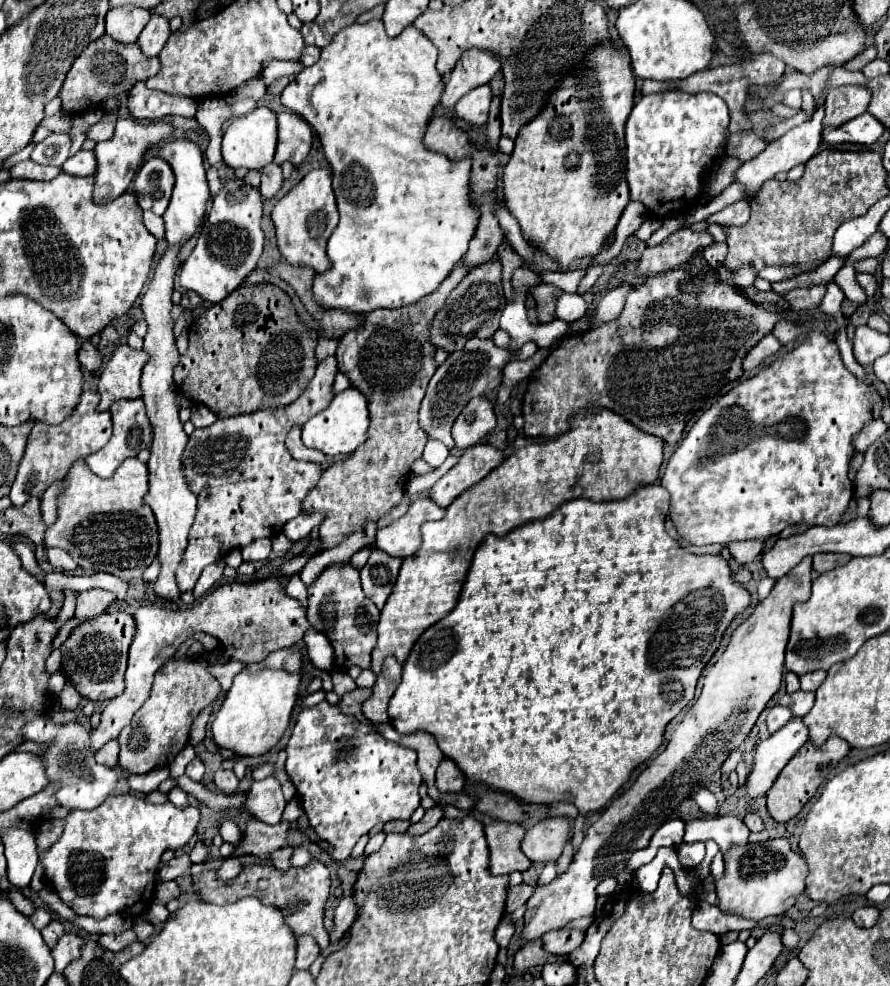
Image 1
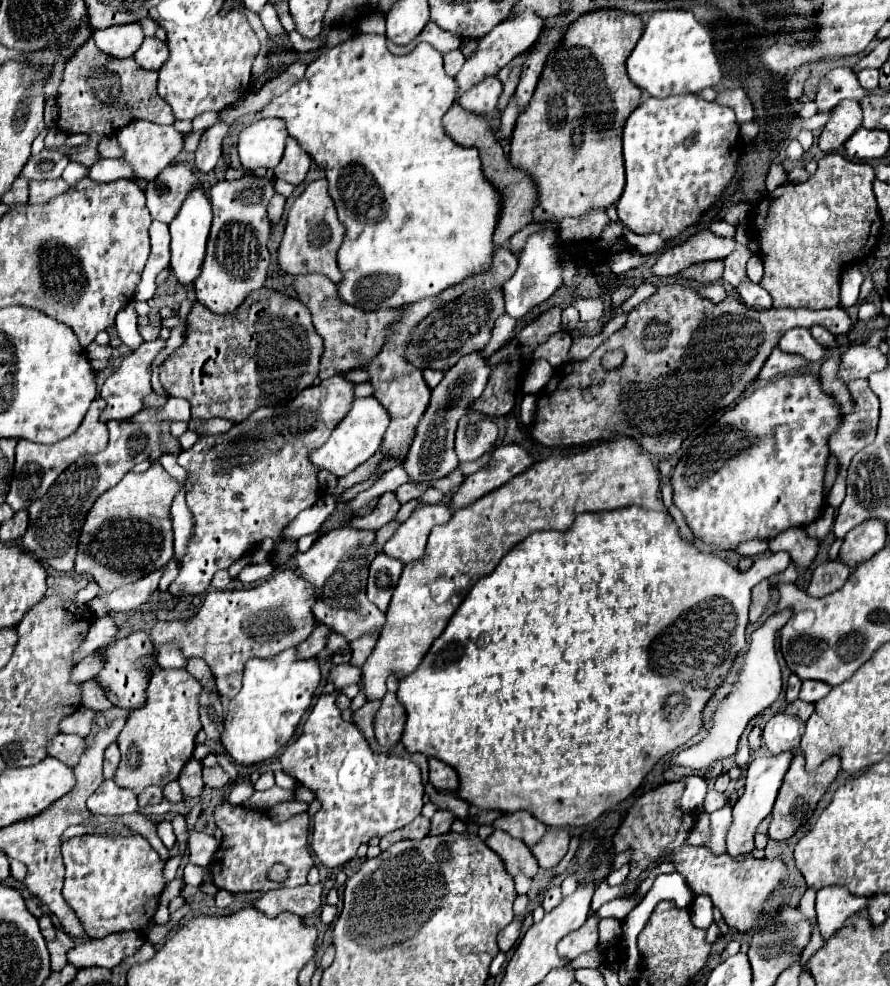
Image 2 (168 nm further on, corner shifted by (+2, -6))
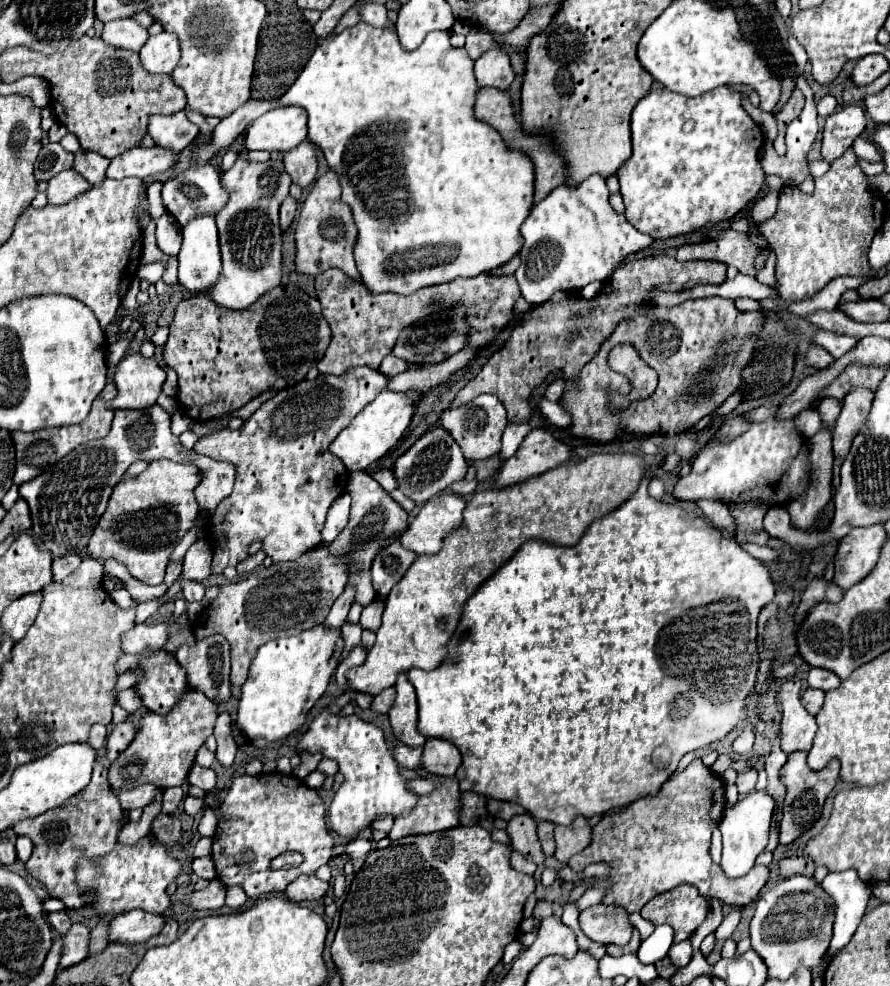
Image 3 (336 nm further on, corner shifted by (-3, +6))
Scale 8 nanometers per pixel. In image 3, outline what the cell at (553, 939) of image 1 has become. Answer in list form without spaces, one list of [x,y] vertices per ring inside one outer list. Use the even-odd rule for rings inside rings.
[[[595,904],[579,914],[581,930],[599,944],[625,946],[631,940],[633,924],[629,922],[629,912],[623,906]]]

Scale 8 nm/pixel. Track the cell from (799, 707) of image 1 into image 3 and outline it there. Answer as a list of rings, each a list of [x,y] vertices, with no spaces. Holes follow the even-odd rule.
[[[807,688],[807,690],[803,692],[801,700],[803,700],[803,706],[805,706],[805,710],[807,710],[809,714],[813,714],[813,716],[815,716],[815,714],[821,710],[821,706],[823,706],[825,692],[821,692],[821,690],[815,690],[815,688]]]

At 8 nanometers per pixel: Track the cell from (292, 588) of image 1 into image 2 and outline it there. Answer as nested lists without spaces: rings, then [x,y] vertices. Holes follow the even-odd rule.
[[[330,632],[330,636],[328,636],[330,640],[326,642],[326,650],[330,652],[330,654],[336,654],[338,650],[344,650],[344,648],[348,648],[348,642],[340,636],[340,634],[336,634],[336,632]]]

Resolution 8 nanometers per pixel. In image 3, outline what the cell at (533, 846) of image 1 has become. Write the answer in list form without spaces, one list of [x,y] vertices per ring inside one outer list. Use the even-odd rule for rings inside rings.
[[[577,818],[571,826],[555,826],[555,858],[563,864],[569,862],[569,858],[581,850],[585,850],[591,844],[591,826],[585,818]]]

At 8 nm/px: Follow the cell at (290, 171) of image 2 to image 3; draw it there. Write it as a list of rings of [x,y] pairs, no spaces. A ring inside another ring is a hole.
[[[309,140],[299,144],[299,148],[285,154],[285,168],[293,178],[293,184],[309,188],[317,178],[317,156]]]

